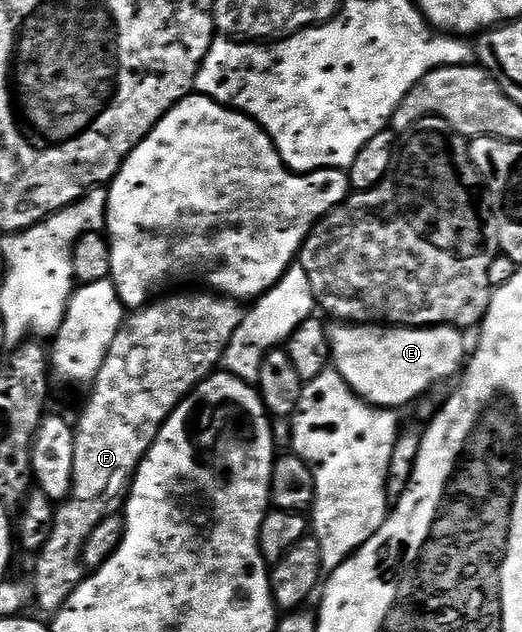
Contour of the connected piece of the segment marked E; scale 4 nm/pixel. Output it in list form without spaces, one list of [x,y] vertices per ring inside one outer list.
[[[335,321],[326,328],[328,345],[330,347],[330,362],[333,364],[334,370],[341,373],[341,377],[349,385],[349,389],[355,395],[359,395],[367,403],[372,403],[374,407],[386,407],[388,409],[403,409],[406,403],[414,404],[420,397],[426,396],[427,391],[434,383],[439,383],[447,375],[447,335],[449,335],[446,327],[393,327],[390,325],[376,325],[373,323],[345,323]]]

